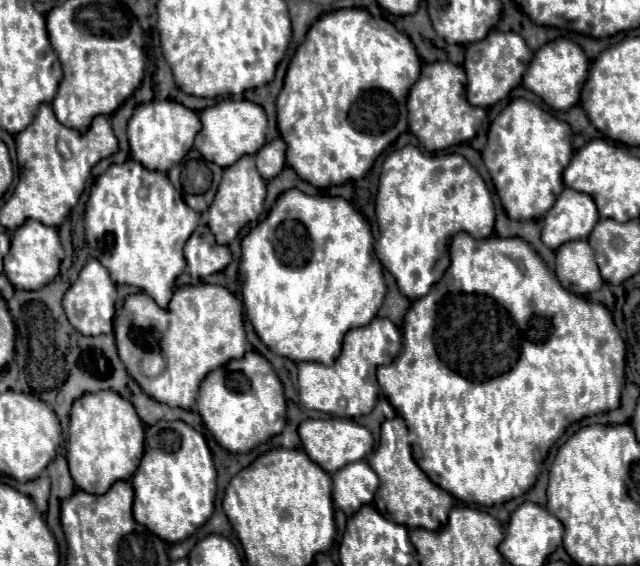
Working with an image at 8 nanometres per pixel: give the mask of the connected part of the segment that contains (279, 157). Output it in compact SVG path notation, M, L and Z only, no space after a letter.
M274 139L266 143L258 153L256 153L256 167L264 179L274 179L286 165L286 143L282 139Z

